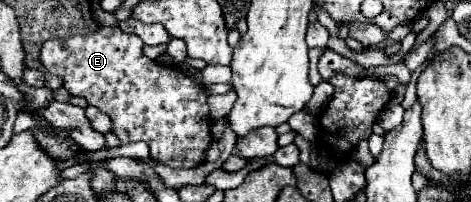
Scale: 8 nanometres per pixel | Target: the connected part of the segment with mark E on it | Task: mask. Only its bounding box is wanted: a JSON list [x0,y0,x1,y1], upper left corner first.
[41,26,211,168]

